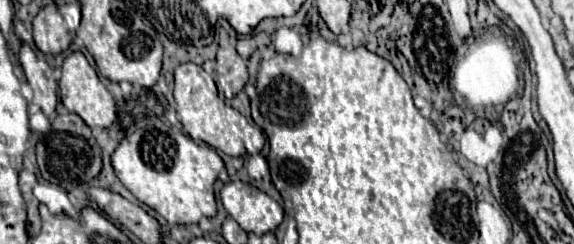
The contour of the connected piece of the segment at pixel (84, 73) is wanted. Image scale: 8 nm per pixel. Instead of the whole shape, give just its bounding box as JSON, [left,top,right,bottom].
[60,52,116,128]

